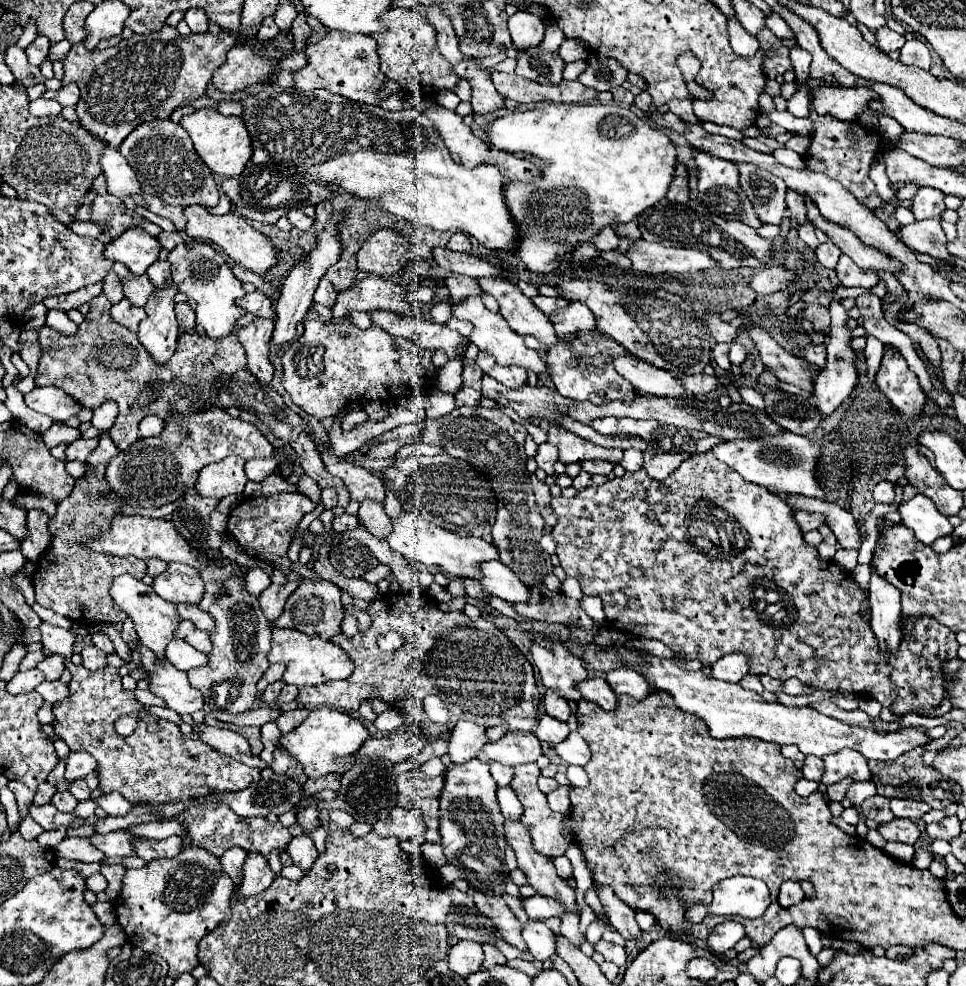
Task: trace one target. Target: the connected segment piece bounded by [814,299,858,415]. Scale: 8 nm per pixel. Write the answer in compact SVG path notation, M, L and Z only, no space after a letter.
M840 299L830 301L830 313L832 313L832 323L830 323L830 333L826 341L826 353L828 353L828 363L826 367L818 373L816 385L814 385L814 397L816 397L816 407L820 409L822 415L830 415L834 409L842 405L844 399L850 397L850 393L858 385L858 369L856 369L856 351L852 349L852 331L848 327L848 311L842 307Z

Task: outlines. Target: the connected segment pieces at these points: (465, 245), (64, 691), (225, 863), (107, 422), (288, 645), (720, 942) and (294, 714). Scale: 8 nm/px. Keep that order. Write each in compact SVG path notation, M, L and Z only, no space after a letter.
M454 233L452 235L452 239L448 241L448 247L452 249L452 251L470 251L472 249L472 243L470 243L470 237L466 235L466 233Z
M44 681L36 687L36 691L44 697L48 703L58 703L68 697L68 687L62 681Z
M232 847L232 849L228 849L228 851L220 857L222 871L234 881L236 887L240 885L240 879L244 877L244 873L242 873L244 859L246 859L246 853L244 853L244 849L240 849L240 847Z
M104 403L100 409L94 411L94 417L92 417L90 423L104 433L104 431L112 429L116 415L118 415L118 405L116 403Z
M272 629L272 649L268 653L268 661L284 663L286 665L284 683L290 683L296 687L320 685L326 681L346 679L354 671L354 665L344 649L340 649L334 643L324 641L316 635L306 635L306 633L294 631L294 629Z
M726 921L722 925L716 925L714 933L708 937L708 947L714 953L726 953L732 949L742 937L746 937L744 927L738 921Z
M298 707L298 709L294 709L294 711L286 711L286 713L280 713L280 717L276 719L276 723L278 723L278 729L282 731L282 733L288 733L288 731L292 731L294 727L298 727L306 717L308 717L308 713L310 713L310 709L306 709L306 707Z

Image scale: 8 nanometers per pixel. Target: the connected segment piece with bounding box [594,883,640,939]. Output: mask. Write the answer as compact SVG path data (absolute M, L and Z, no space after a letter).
M594 885L594 891L604 907L604 913L612 927L618 929L618 933L624 939L640 939L640 927L634 919L632 907L628 907L622 899L616 899L616 893L606 885Z

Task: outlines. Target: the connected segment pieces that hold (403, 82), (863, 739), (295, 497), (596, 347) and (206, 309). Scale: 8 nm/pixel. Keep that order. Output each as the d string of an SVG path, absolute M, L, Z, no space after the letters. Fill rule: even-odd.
M390 9L382 17L388 31L376 33L374 39L378 41L378 53L380 53L380 69L386 75L386 79L396 81L402 89L408 91L454 91L460 77L452 71L450 63L442 57L436 43L436 29L434 25L424 17L414 13L412 9Z
M642 653L646 661L650 661L650 669L644 675L648 683L652 683L656 689L664 689L674 697L674 703L692 715L698 715L702 721L706 721L710 735L718 739L726 737L754 737L762 741L772 741L778 745L796 745L804 755L816 755L824 757L828 753L838 753L844 747L860 751L866 759L876 761L894 761L898 755L918 747L926 745L930 737L918 729L912 727L900 727L894 733L876 733L872 729L854 727L840 723L832 717L826 717L810 707L798 709L798 707L786 707L780 703L768 703L762 695L742 689L740 685L710 679L700 671L684 671L680 669L674 659L658 659L648 653Z
M276 493L276 495L270 495L270 497L242 499L238 503L238 507L234 507L230 511L230 515L228 515L227 534L229 533L229 535L238 541L240 547L248 555L252 555L252 557L264 557L264 559L258 559L258 561L266 561L266 563L278 565L282 569L282 571L278 567L272 569L272 583L286 583L288 579L286 579L284 573L290 571L290 561L292 563L298 561L300 549L302 549L302 535L309 528L311 522L319 518L324 509L322 502L318 503L316 507L316 503L312 503L302 493ZM296 525L298 525L299 534L294 543L292 543Z
M580 331L574 333L570 339L564 339L560 345L558 343L552 345L546 351L546 363L550 367L550 377L562 397L600 405L608 401L632 399L632 395L636 395L632 383L628 383L614 369L614 359L618 359L620 355L632 357L630 353L624 351L624 347L620 347L620 343L608 339L608 335L602 335L598 331Z
M182 243L170 251L168 261L172 263L172 279L178 285L180 293L186 293L188 299L194 299L198 303L196 321L198 325L204 327L206 335L220 339L232 333L236 319L244 315L244 311L234 305L234 299L242 297L244 289L242 289L242 283L228 269L226 259L212 245Z

